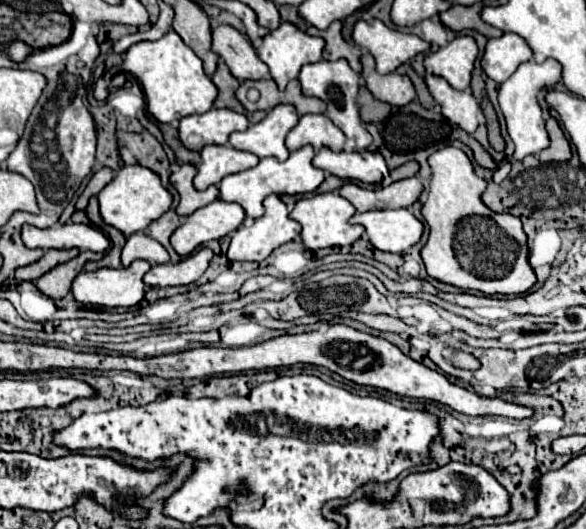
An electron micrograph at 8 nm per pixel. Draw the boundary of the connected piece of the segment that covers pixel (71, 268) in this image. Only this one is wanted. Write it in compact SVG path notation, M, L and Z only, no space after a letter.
M81 251L78 254L78 258L70 260L70 262L64 262L62 266L56 266L54 270L46 272L42 278L36 280L36 286L38 290L42 290L46 296L54 298L54 300L60 300L64 298L68 292L70 292L70 286L72 286L72 280L76 278L76 274L84 268L84 264L88 260L100 260L105 253L96 253L90 251Z

